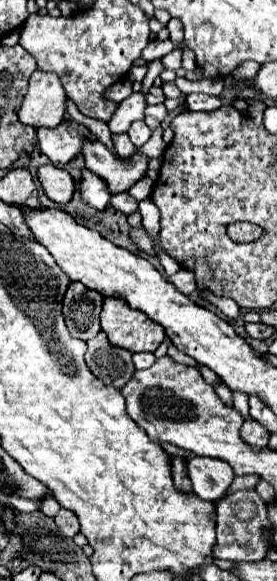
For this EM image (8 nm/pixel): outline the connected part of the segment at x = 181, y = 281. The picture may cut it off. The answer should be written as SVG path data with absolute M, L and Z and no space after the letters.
M180 268L180 270L178 270L178 274L170 276L170 278L168 278L168 282L170 282L170 284L174 284L174 286L176 286L176 290L178 290L178 292L182 292L182 294L186 294L186 296L190 296L190 294L196 290L194 276L192 276L188 270L184 270L184 268Z

